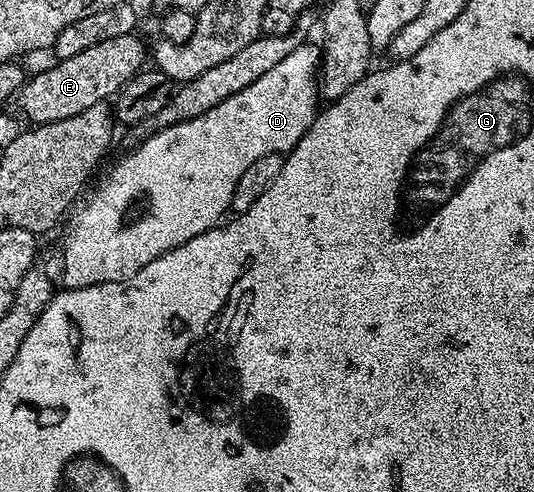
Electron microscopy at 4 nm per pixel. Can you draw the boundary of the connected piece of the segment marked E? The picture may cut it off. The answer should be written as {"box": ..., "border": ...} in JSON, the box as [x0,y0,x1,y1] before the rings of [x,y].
{"box":[18,33,145,125],"border":[[[133,33],[90,45],[90,49],[82,49],[74,57],[53,62],[53,67],[38,72],[33,79],[31,76],[18,92],[20,111],[29,119],[27,122],[39,125],[62,121],[82,113],[82,109],[90,109],[90,105],[111,100],[130,77],[145,70],[144,43],[138,36]]]}

